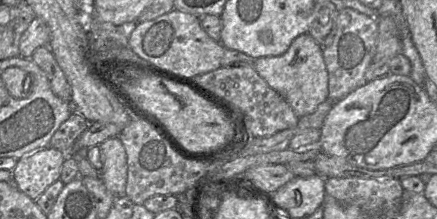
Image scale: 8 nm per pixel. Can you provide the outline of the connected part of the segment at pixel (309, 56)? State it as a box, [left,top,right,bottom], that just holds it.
[254,33,328,118]

